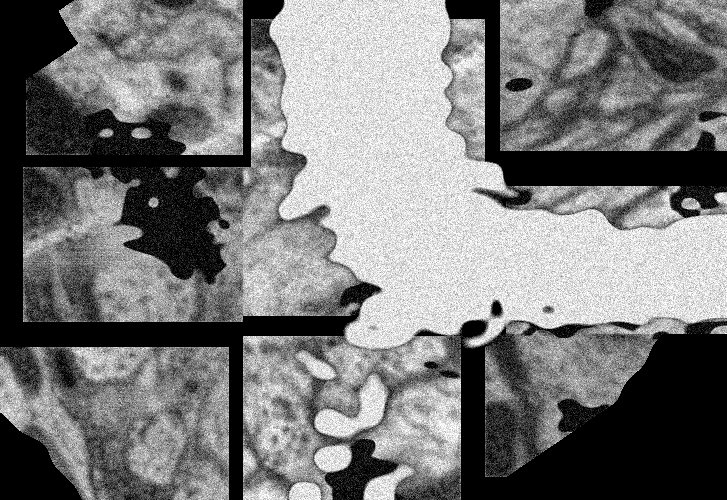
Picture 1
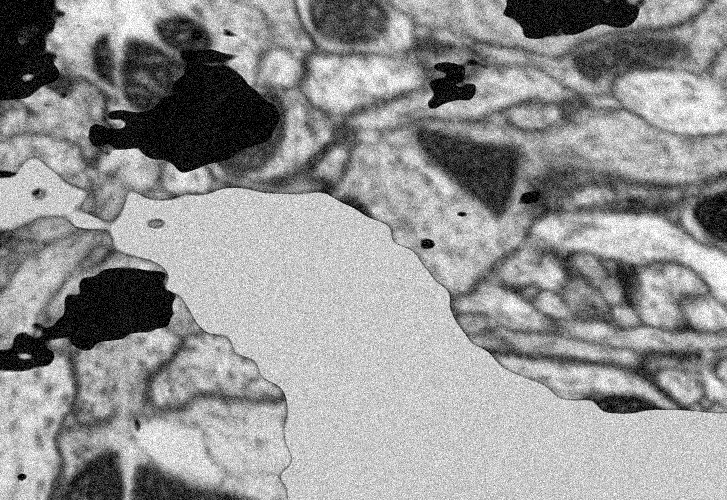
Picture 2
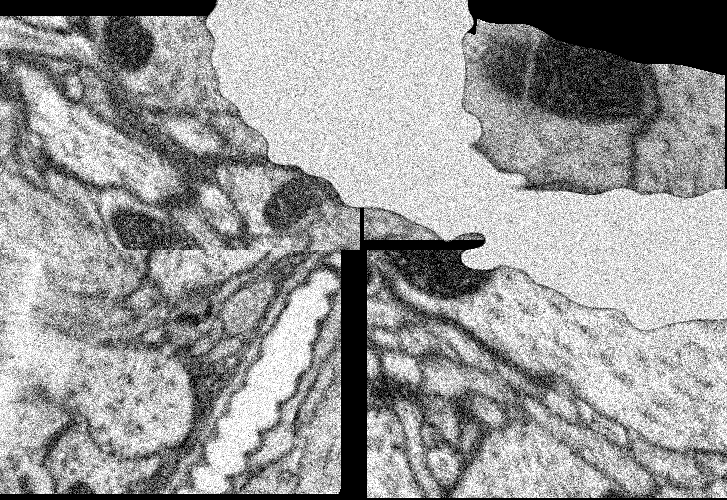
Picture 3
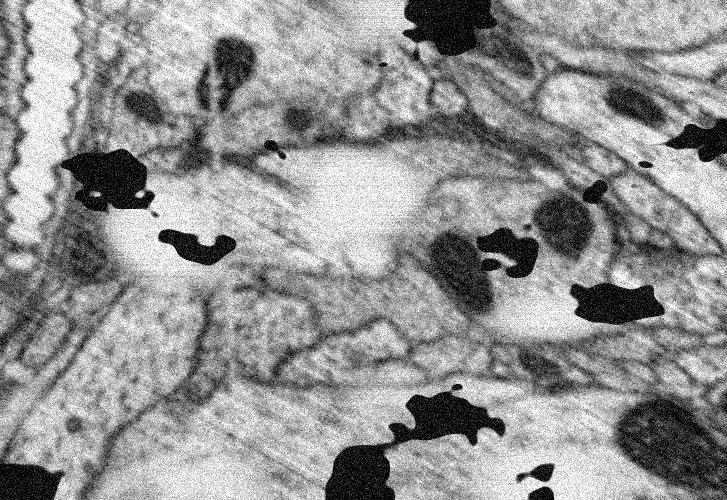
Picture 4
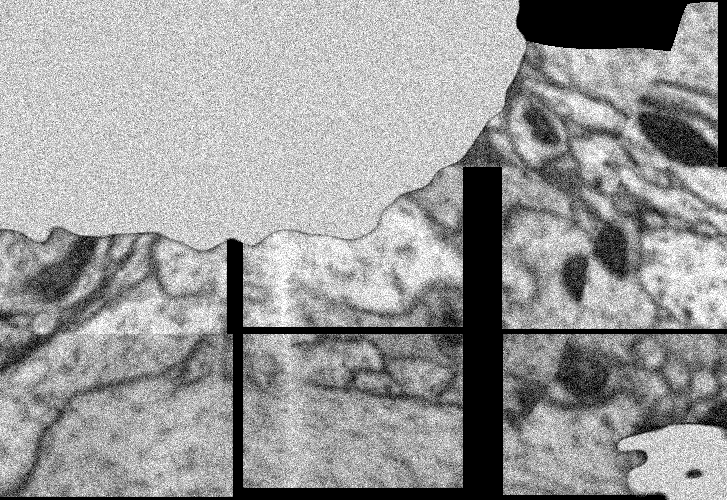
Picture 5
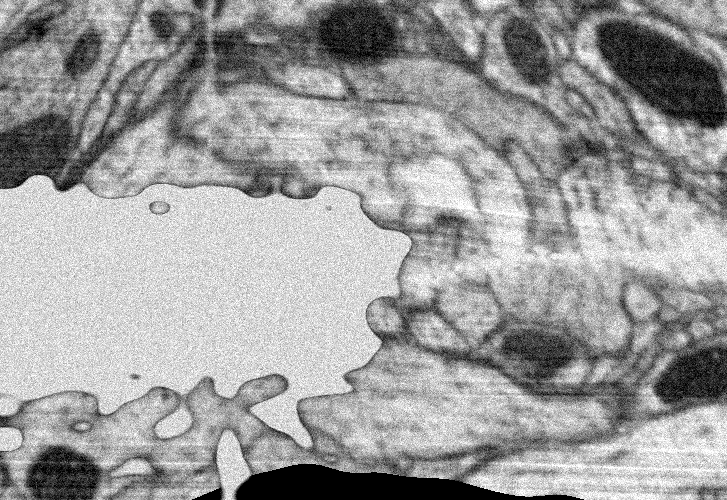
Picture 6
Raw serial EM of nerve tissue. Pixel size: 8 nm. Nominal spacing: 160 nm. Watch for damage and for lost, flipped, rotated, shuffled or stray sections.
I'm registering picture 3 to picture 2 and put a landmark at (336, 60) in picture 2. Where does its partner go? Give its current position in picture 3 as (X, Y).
(202, 217)

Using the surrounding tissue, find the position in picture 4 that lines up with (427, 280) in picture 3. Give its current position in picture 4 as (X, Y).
(696, 409)

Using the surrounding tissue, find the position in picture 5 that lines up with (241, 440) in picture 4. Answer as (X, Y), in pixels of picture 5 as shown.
(215, 449)

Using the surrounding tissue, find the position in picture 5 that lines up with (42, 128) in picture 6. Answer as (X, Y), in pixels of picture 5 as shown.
(63, 249)

